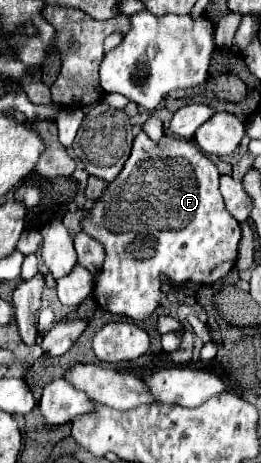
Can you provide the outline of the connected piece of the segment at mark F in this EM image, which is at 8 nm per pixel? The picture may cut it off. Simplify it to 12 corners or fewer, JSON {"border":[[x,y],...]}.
{"border":[[136,135],[80,231],[96,303],[148,319],[210,285],[240,225],[194,141]]}

